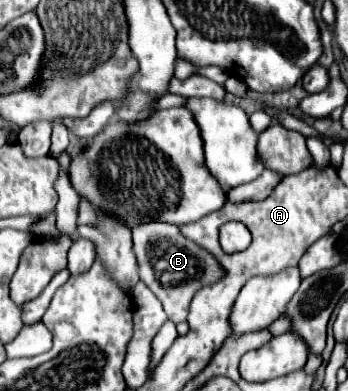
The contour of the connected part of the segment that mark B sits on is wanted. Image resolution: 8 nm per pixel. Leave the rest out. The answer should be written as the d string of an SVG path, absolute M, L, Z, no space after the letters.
M148 223L148 225L132 229L132 239L134 239L134 253L138 259L140 279L160 299L170 321L174 323L186 321L188 307L196 289L200 289L200 285L206 285L206 283L210 285L210 281L220 277L220 265L216 265L210 253L204 253L204 249L200 249L198 245L192 245L192 241L184 241L176 225Z

